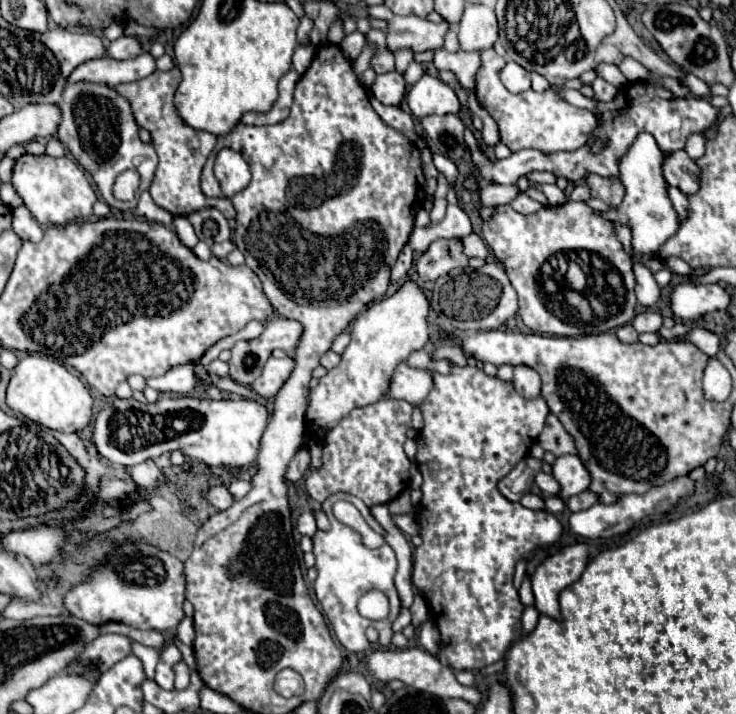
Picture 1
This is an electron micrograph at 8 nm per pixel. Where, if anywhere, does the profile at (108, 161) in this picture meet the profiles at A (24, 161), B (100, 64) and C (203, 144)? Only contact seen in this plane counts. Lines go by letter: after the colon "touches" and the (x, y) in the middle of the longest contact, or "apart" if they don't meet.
A: touches (86, 174)
B: touches (92, 82)
C: touches (130, 104)

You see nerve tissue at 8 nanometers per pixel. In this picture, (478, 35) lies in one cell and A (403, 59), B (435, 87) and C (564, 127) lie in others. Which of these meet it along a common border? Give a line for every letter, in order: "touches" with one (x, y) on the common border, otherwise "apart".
A: apart
B: apart
C: touches (487, 48)

